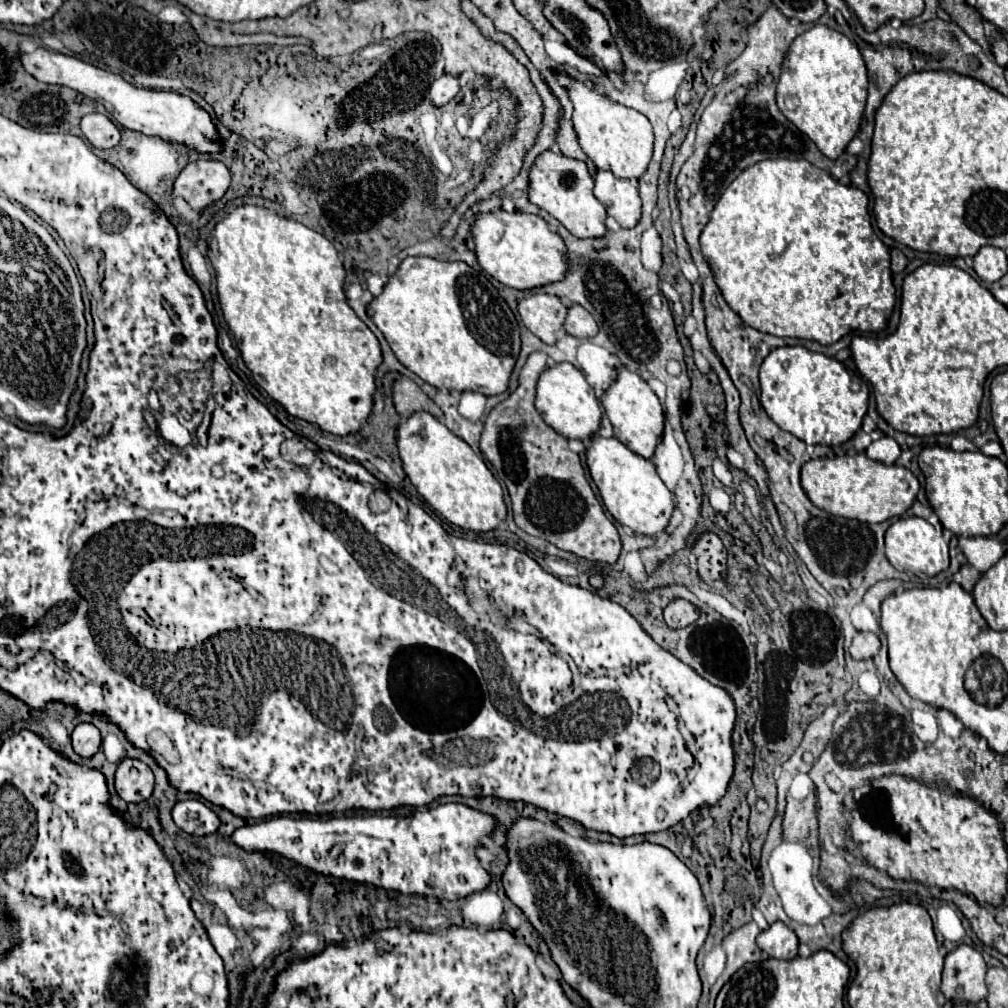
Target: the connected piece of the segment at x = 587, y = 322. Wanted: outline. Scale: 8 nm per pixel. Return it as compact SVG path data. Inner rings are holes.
M574 304L568 310L568 318L564 322L564 330L570 336L576 336L576 338L592 338L592 336L598 334L598 324L594 322L594 318L590 316L588 310L584 310L582 306Z

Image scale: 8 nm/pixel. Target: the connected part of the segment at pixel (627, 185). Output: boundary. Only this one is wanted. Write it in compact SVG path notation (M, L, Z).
M612 172L596 174L594 194L604 204L610 218L622 228L634 228L642 216L642 200L632 180L614 178Z

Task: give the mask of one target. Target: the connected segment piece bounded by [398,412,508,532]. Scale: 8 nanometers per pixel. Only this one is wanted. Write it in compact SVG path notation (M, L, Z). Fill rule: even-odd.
M418 412L398 426L398 450L404 472L422 498L452 524L474 530L496 530L508 516L504 492L486 462L428 412Z

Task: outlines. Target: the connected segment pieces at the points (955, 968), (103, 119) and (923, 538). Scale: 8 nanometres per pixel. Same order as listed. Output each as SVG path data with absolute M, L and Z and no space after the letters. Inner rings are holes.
M960 944L944 960L942 994L952 1002L980 1002L986 998L986 962L982 954L966 944Z
M88 114L80 122L82 134L96 148L114 148L120 142L118 126L104 114Z
M900 518L886 530L886 558L900 572L912 572L918 578L936 576L949 567L949 542L950 538L946 538L942 532L937 532L924 518Z

